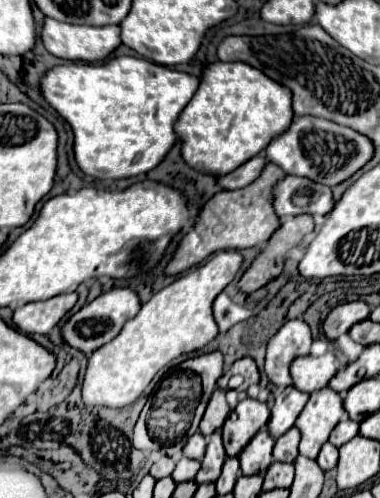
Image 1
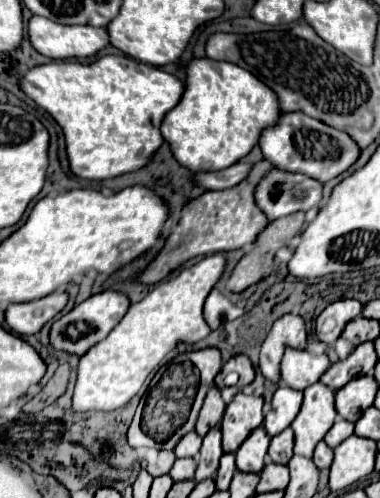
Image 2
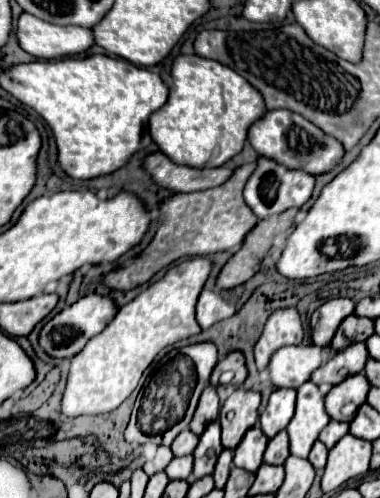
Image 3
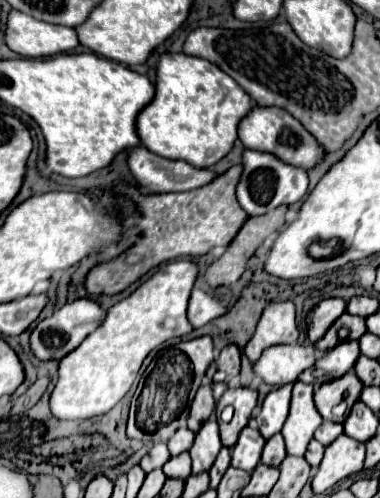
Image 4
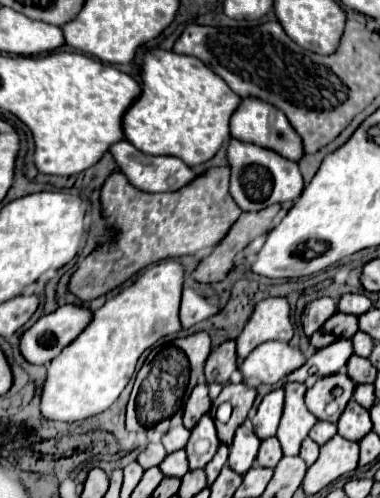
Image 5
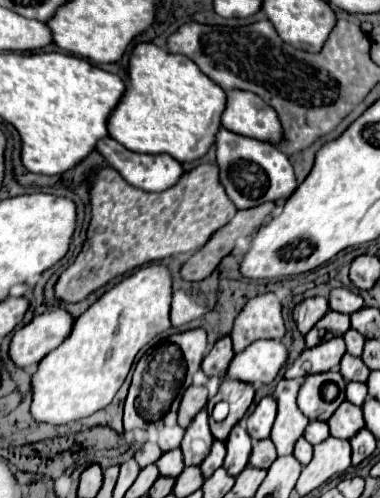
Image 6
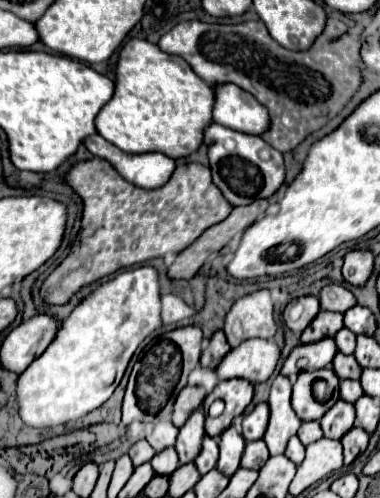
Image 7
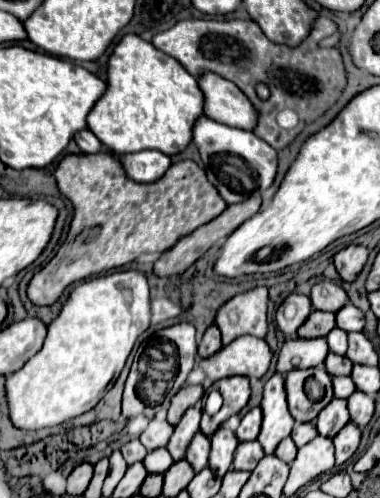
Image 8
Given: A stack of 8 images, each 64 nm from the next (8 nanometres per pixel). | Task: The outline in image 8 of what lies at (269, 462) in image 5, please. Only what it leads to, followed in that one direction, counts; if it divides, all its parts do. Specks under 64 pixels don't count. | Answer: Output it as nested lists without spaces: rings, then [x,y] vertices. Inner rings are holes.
[[[240,442],[236,448],[236,456],[232,460],[232,468],[250,472],[262,456],[264,456],[264,452],[258,442]]]

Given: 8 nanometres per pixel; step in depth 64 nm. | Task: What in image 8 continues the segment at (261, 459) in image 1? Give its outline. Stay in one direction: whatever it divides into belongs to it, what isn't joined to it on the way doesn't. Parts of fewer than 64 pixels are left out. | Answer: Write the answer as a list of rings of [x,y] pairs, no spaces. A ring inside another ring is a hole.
[[[220,426],[210,436],[210,442],[212,442],[212,456],[208,456],[208,468],[222,478],[232,464],[232,454],[238,446],[238,440],[232,430],[226,430],[224,426]]]

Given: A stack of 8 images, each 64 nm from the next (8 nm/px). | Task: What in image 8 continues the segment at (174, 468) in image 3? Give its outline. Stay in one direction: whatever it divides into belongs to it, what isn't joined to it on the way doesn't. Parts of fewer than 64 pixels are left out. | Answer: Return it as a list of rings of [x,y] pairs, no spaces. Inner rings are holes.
[[[156,448],[152,452],[146,454],[146,458],[142,460],[144,468],[148,468],[148,472],[156,472],[156,474],[162,474],[170,468],[174,460],[168,456],[168,450],[166,448]]]

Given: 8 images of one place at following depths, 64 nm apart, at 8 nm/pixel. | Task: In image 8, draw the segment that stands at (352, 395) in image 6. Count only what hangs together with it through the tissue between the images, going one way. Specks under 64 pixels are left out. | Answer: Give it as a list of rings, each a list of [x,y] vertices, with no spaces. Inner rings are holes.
[[[332,376],[332,388],[336,398],[348,398],[356,390],[354,382],[348,376]]]

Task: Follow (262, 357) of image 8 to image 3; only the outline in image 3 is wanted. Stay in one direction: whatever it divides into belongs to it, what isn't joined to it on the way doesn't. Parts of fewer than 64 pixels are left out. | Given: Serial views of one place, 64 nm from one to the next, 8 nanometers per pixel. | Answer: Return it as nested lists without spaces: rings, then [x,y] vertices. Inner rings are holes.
[[[284,346],[268,362],[268,378],[278,388],[298,388],[324,362],[320,346]]]

